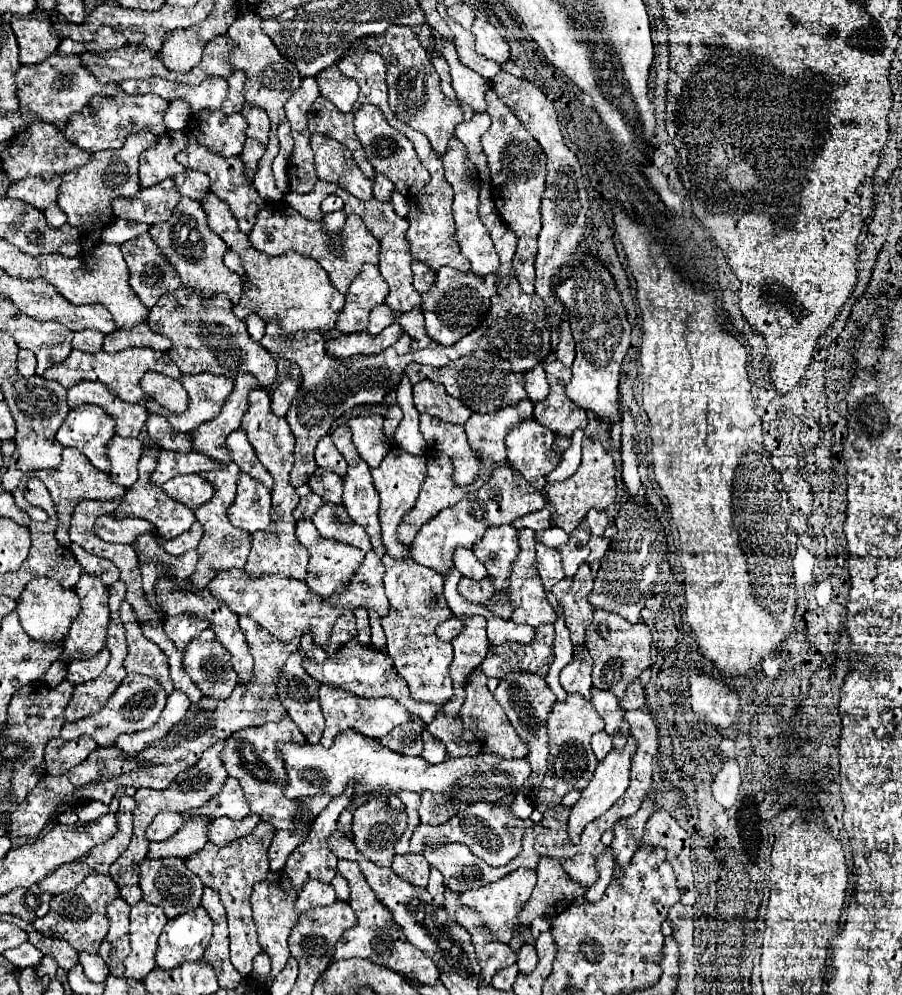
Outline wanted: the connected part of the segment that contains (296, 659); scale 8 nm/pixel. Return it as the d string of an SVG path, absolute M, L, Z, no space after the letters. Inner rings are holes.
M292 652L286 660L284 668L276 676L278 700L286 708L288 716L298 724L306 740L310 744L318 744L324 730L324 716L318 702L320 684L308 676L302 662L302 652Z

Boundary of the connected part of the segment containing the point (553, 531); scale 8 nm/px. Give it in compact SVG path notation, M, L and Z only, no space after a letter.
M552 526L552 528L544 530L544 532L536 532L536 540L538 540L538 542L544 542L544 544L550 546L550 548L558 548L558 546L566 544L568 534L566 534L562 528Z

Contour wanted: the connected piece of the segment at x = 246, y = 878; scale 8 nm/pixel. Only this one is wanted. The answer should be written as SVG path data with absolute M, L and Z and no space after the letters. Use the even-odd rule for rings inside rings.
M260 822L258 828L254 828L250 836L242 836L242 840L234 840L226 846L216 846L208 842L196 856L186 858L188 870L200 876L204 886L214 888L222 898L222 904L226 908L226 918L228 918L228 932L230 932L230 960L242 976L248 976L252 972L252 960L262 950L252 920L250 896L254 884L262 882L270 870L268 848L272 844L274 832L276 830L270 822Z

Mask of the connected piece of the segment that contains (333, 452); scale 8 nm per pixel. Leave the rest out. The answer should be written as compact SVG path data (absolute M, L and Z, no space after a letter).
M324 436L318 446L316 446L316 464L324 470L336 472L338 476L346 476L346 460L342 458L342 454L334 448L330 436Z

